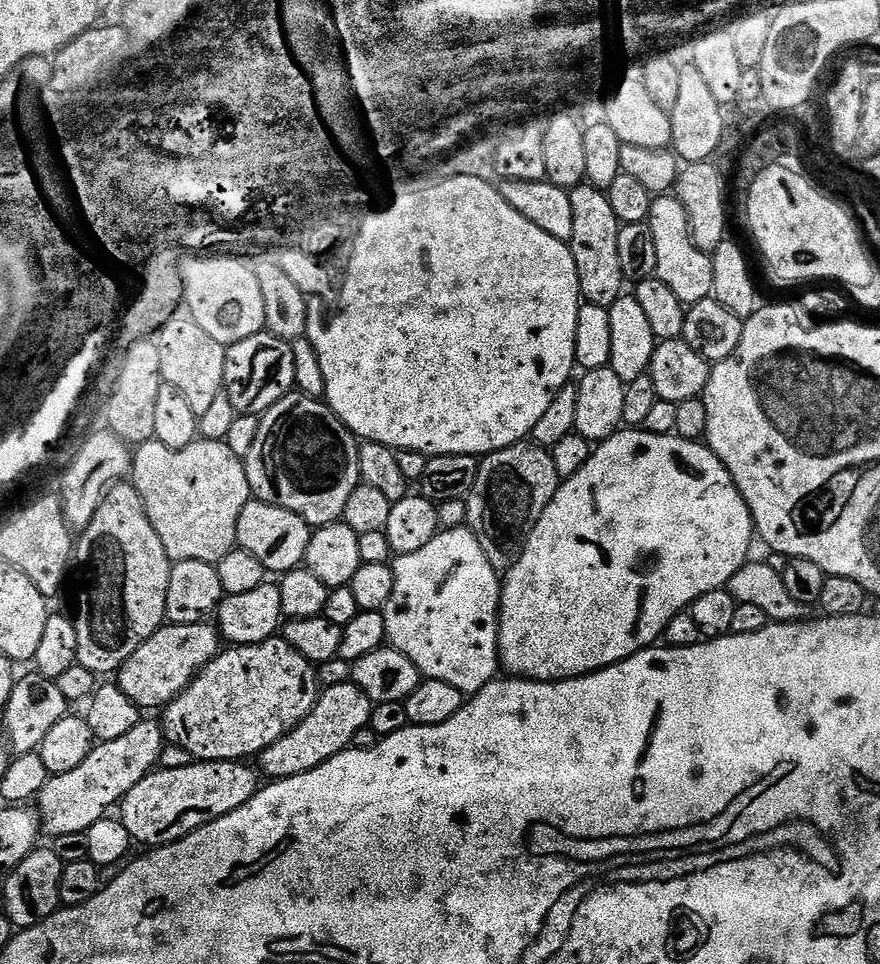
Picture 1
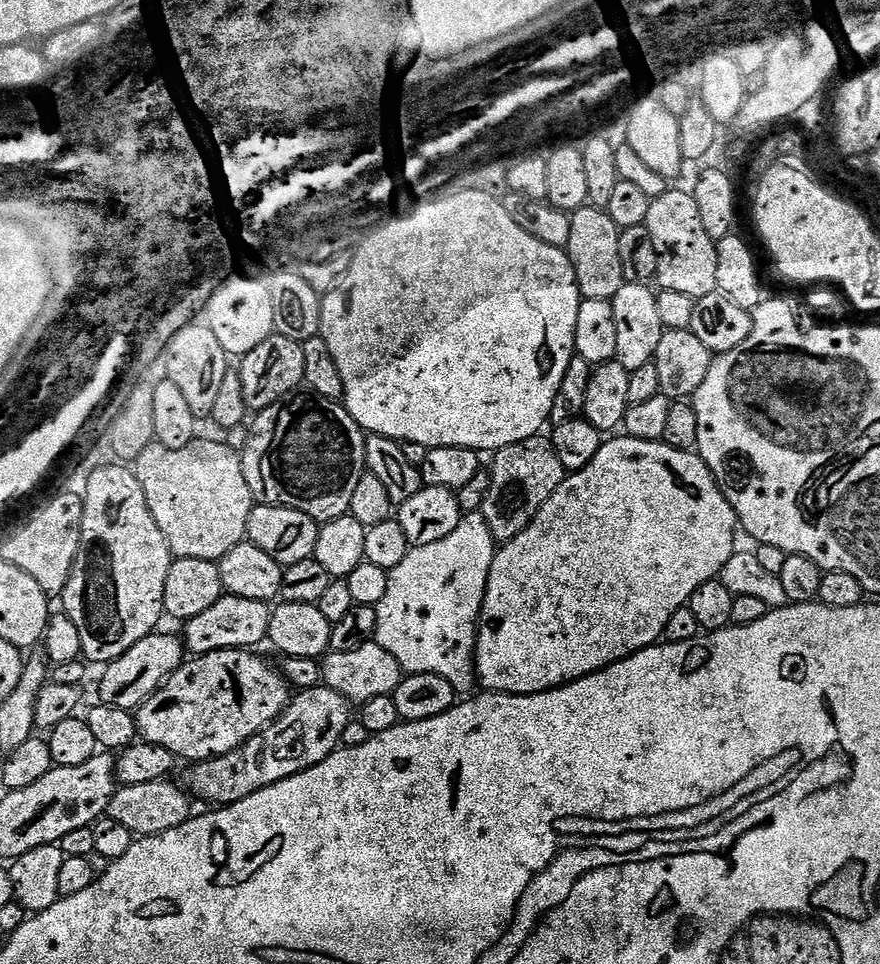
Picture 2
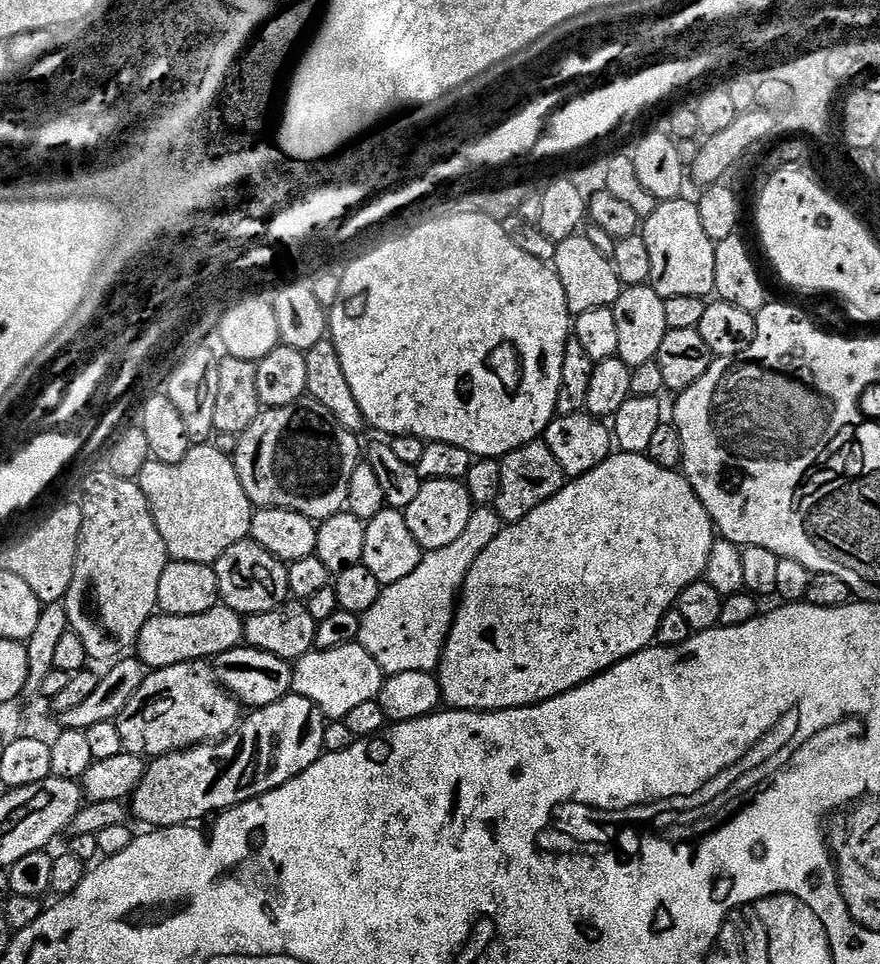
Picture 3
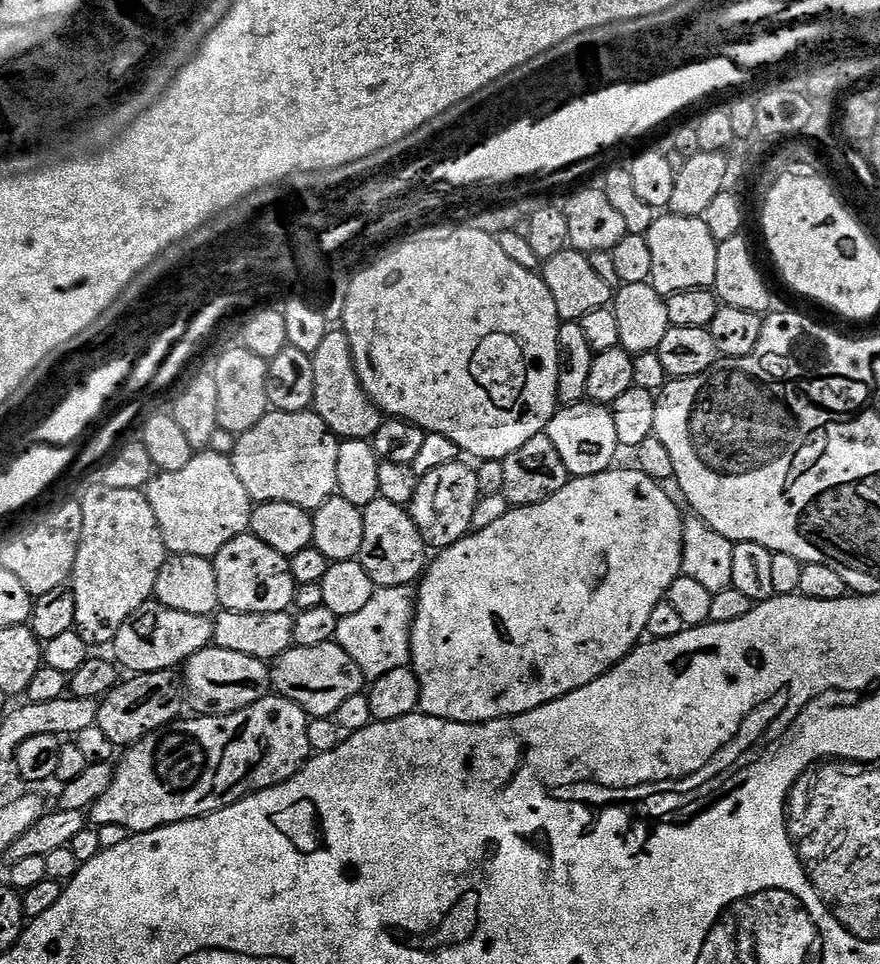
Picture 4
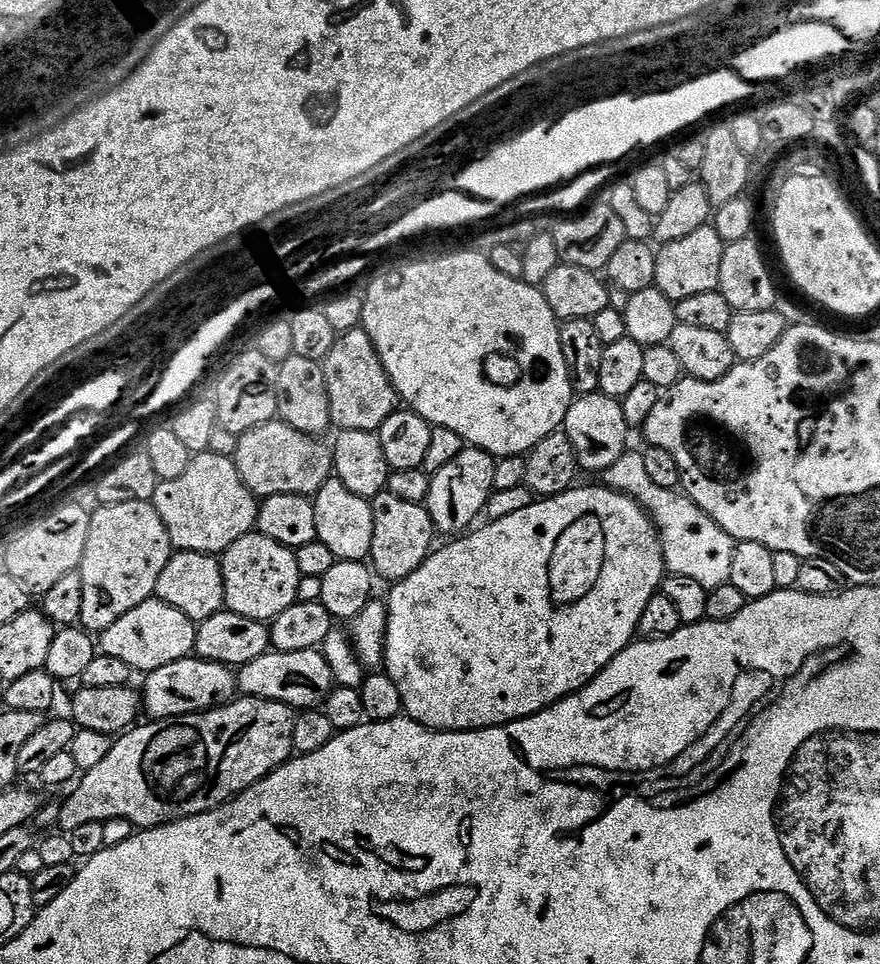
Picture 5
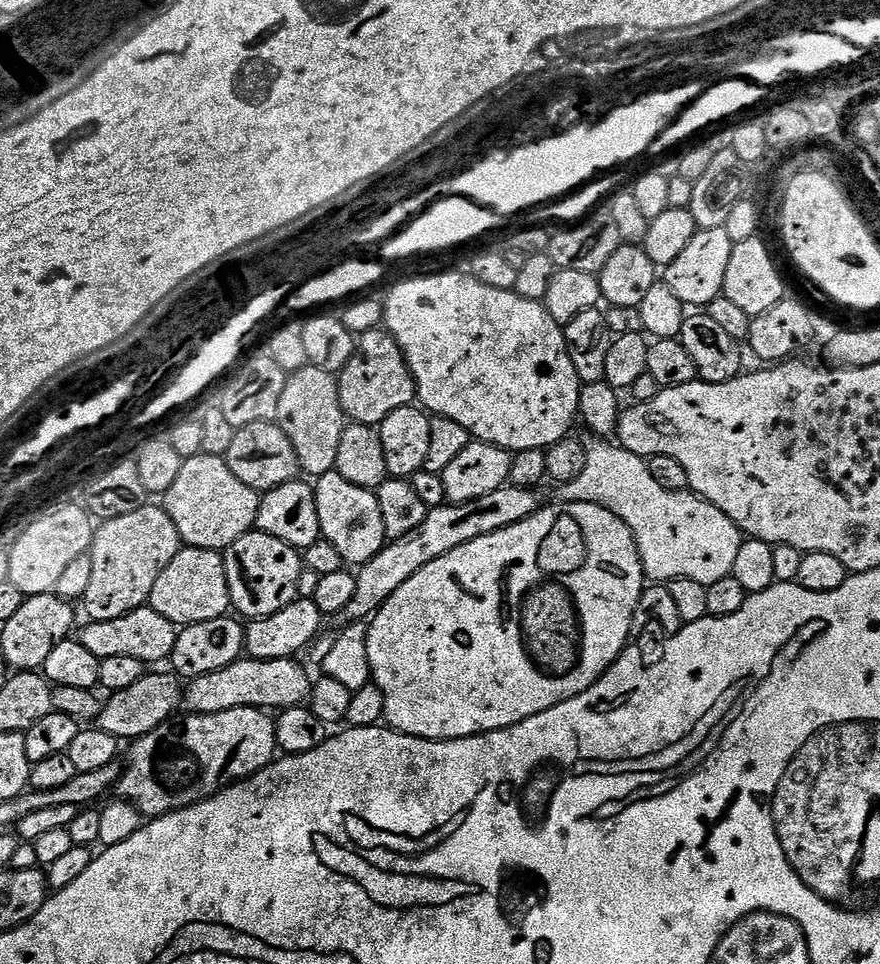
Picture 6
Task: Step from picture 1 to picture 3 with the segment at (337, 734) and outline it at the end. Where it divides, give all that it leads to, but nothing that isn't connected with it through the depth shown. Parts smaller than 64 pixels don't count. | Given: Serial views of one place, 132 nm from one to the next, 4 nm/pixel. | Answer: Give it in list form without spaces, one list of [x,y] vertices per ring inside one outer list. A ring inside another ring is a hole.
[[[295,694],[284,696],[265,708],[249,711],[241,719],[239,726],[222,740],[155,757],[147,765],[140,785],[130,797],[131,815],[137,816],[142,823],[148,824],[144,826],[151,826],[153,829],[179,828],[200,822],[196,820],[202,819],[203,816],[211,817],[233,808],[235,804],[266,794],[305,772],[315,760],[324,755],[325,723],[326,717],[322,710],[318,710],[318,706],[310,702],[310,698],[302,698]]]

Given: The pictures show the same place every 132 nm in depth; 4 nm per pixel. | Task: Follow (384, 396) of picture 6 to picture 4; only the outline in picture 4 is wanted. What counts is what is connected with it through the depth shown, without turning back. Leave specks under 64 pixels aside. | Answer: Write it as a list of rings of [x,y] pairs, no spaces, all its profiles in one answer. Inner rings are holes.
[[[330,330],[326,339],[318,346],[318,350],[311,353],[314,362],[314,384],[316,386],[316,403],[314,411],[330,426],[330,430],[341,440],[367,440],[371,441],[378,434],[378,430],[386,419],[380,408],[372,401],[372,395],[368,393],[365,381],[362,376],[356,373],[358,361],[352,356],[352,347],[348,336],[342,330]]]

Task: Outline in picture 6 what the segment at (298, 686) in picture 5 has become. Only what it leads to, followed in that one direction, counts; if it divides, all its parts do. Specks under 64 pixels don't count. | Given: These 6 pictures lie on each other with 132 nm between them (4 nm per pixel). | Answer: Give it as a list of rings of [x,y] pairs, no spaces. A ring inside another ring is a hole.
[[[241,658],[222,670],[202,674],[191,681],[182,692],[182,708],[185,713],[201,716],[218,714],[222,710],[259,708],[283,710],[301,707],[312,690],[312,680],[302,665],[291,660],[254,660]]]

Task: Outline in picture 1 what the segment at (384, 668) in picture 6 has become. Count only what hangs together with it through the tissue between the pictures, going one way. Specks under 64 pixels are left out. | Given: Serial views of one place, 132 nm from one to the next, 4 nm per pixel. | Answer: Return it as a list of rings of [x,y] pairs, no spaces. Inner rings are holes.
[[[645,430],[615,432],[608,440],[601,440],[595,445],[590,462],[586,462],[578,474],[567,477],[561,483],[550,506],[542,510],[542,518],[538,518],[534,530],[528,535],[522,558],[514,562],[510,571],[503,573],[500,589],[500,662],[503,671],[525,680],[569,680],[609,668],[653,647],[663,637],[666,626],[670,626],[670,618],[679,612],[689,611],[692,603],[702,598],[702,594],[728,587],[730,578],[734,578],[734,574],[738,574],[738,570],[749,563],[748,551],[752,548],[752,540],[752,514],[730,470],[726,470],[718,454],[714,454],[707,443]]]

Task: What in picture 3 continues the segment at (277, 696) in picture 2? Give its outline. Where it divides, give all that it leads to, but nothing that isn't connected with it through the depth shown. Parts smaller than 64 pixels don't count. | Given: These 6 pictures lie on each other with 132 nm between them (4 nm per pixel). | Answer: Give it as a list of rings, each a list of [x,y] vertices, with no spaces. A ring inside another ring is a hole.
[[[191,660],[149,671],[115,721],[124,751],[155,758],[222,740],[239,726],[241,719],[240,701],[229,696],[216,681],[213,665],[206,660]]]

